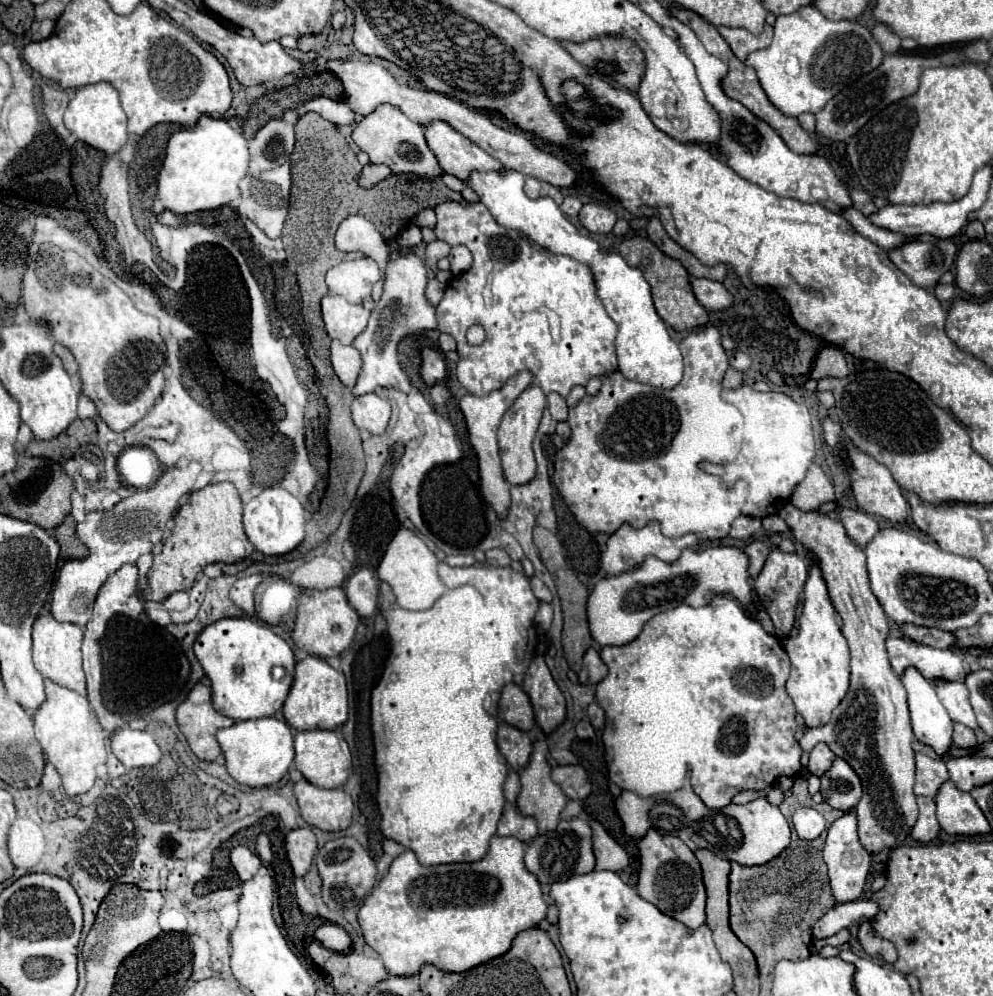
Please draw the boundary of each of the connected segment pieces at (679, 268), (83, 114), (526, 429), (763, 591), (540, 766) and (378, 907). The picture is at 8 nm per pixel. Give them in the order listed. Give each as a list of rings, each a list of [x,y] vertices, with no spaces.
[[[633,235],[633,239],[631,237],[623,239],[617,251],[629,265],[635,265],[643,271],[643,277],[651,285],[655,309],[657,309],[659,317],[665,321],[665,325],[673,327],[675,331],[689,331],[695,327],[703,327],[709,321],[707,311],[699,305],[699,301],[695,299],[695,295],[691,291],[689,273],[677,259],[671,259],[665,253],[661,253],[653,241],[643,239],[641,235]]]
[[[95,83],[77,89],[65,111],[65,127],[83,143],[103,153],[117,153],[127,143],[127,117],[121,109],[117,89],[111,83]]]
[[[527,387],[501,419],[501,425],[497,431],[497,441],[499,441],[501,463],[503,463],[503,475],[509,481],[509,485],[527,485],[527,481],[531,481],[531,477],[535,477],[537,465],[535,465],[531,443],[537,433],[543,409],[545,409],[545,393],[539,387]]]
[[[773,549],[765,561],[765,567],[761,569],[759,577],[755,579],[755,593],[757,599],[763,603],[765,611],[769,613],[769,617],[773,625],[775,625],[775,635],[779,639],[787,637],[793,629],[795,623],[795,607],[797,607],[797,599],[799,593],[803,591],[807,579],[807,565],[803,559],[799,559],[795,553],[781,553],[779,549]]]
[[[541,735],[541,741],[535,743],[535,749],[533,749],[533,755],[531,755],[531,761],[529,765],[521,771],[521,793],[515,801],[515,807],[517,811],[523,815],[523,817],[533,817],[537,819],[537,827],[539,827],[539,833],[549,833],[555,829],[555,825],[559,825],[561,821],[561,811],[565,809],[565,803],[567,803],[567,797],[565,793],[559,789],[559,785],[553,783],[549,771],[549,763],[547,763],[547,743],[545,743],[545,735]]]
[[[493,837],[491,851],[475,863],[425,867],[413,851],[399,855],[359,909],[365,943],[375,949],[389,975],[419,975],[423,965],[463,973],[501,957],[511,941],[547,915],[539,881],[523,865],[525,847],[515,837]]]

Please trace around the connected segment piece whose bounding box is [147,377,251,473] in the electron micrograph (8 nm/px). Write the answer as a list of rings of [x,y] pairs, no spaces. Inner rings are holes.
[[[167,377],[163,393],[165,395],[161,395],[157,405],[147,415],[147,425],[153,435],[149,441],[149,447],[155,451],[155,455],[165,467],[173,467],[181,457],[201,463],[203,469],[211,473],[219,469],[247,469],[249,467],[251,457],[249,457],[249,449],[245,447],[245,443],[223,421],[219,421],[209,409],[193,401],[179,381],[175,381],[173,377]],[[171,401],[173,401],[173,407],[165,407],[165,405],[171,405]],[[155,431],[165,433],[165,437],[155,439]]]

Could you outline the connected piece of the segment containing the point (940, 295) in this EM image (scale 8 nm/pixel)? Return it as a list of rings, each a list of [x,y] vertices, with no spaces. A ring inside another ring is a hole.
[[[939,283],[939,285],[935,287],[935,297],[937,297],[941,303],[953,301],[953,297],[955,297],[955,287],[953,287],[953,285],[943,285],[943,283]]]

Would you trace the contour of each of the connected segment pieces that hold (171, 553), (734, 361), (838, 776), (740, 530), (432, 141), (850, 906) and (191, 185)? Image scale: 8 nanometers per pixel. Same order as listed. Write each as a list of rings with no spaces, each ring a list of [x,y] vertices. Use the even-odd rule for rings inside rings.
[[[213,483],[189,495],[189,501],[177,511],[173,527],[165,537],[161,551],[153,555],[153,567],[147,573],[147,587],[137,589],[141,601],[165,601],[175,591],[191,589],[199,571],[209,563],[237,563],[253,553],[241,523],[243,505],[233,483]]]
[[[735,351],[731,353],[731,359],[729,359],[731,367],[733,369],[739,369],[739,371],[747,371],[751,367],[751,357],[747,353],[741,353],[741,351]]]
[[[835,759],[831,769],[821,777],[821,795],[833,809],[855,809],[861,793],[859,777],[843,759]]]
[[[741,515],[731,523],[731,537],[733,539],[749,539],[755,531],[761,529],[761,519],[759,517],[749,517]]]
[[[443,121],[427,125],[425,137],[441,169],[461,181],[467,181],[467,177],[471,177],[475,169],[479,169],[481,173],[491,169],[503,169],[503,165],[495,157],[485,153],[481,147],[471,143],[467,137],[463,137]]]
[[[871,899],[835,905],[833,909],[829,909],[829,911],[815,923],[815,927],[813,927],[813,937],[815,937],[815,939],[827,939],[827,937],[835,935],[835,933],[841,931],[841,929],[859,923],[861,919],[875,919],[877,913],[879,913],[879,905],[877,905],[875,901],[871,901]]]
[[[203,115],[195,127],[181,129],[169,137],[163,167],[157,179],[157,195],[169,211],[181,215],[193,211],[219,209],[239,197],[239,181],[247,175],[247,167],[249,167],[249,149],[243,133],[235,131],[225,119],[213,119],[209,115]]]

